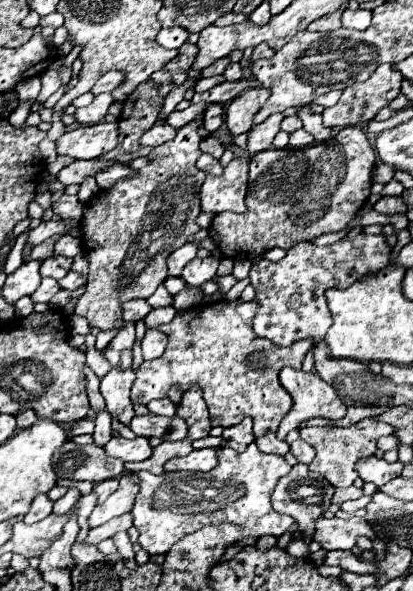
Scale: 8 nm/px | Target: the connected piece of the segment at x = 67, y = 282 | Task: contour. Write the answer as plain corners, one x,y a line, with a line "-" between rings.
70,270
58,284
60,284
64,290
76,290
76,288
80,288
80,286
84,284
84,278
82,278
78,272

